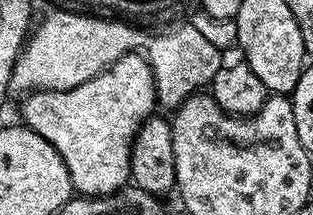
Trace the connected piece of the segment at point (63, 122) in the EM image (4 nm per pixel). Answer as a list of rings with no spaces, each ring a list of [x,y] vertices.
[[[141,54],[119,58],[112,68],[65,92],[33,90],[21,104],[24,127],[39,134],[63,158],[74,193],[109,196],[130,183],[133,142],[158,103],[153,70]]]

